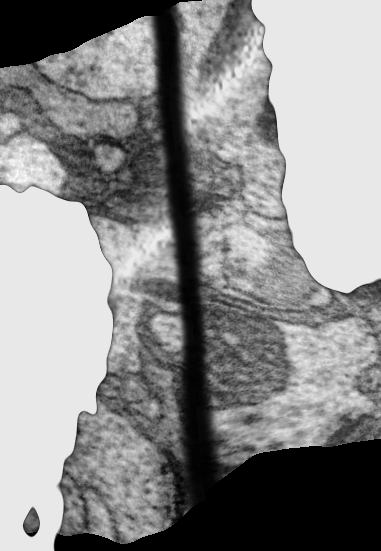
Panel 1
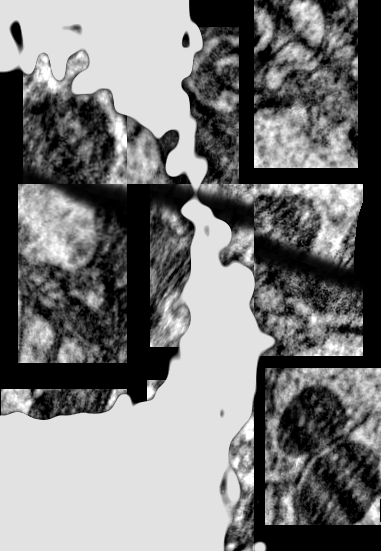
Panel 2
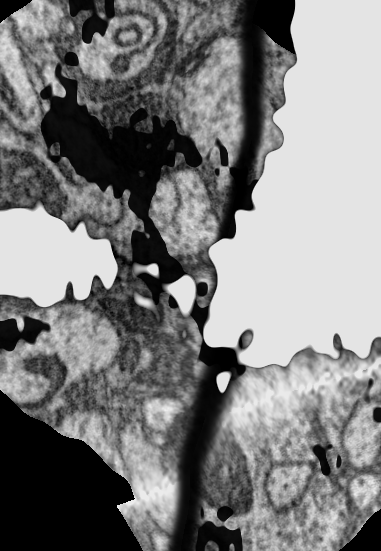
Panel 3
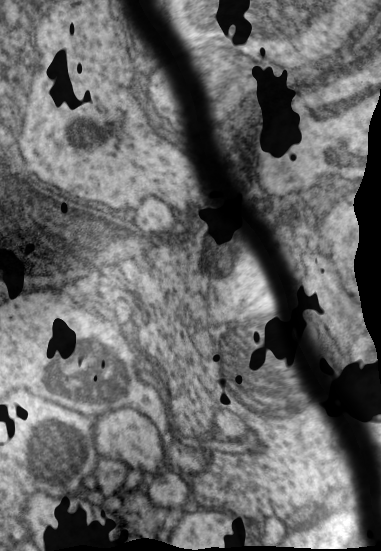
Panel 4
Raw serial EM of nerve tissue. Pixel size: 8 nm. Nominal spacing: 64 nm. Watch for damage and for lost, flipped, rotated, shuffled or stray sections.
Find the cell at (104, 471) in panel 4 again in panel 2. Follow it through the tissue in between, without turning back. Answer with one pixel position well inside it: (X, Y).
(286, 511)

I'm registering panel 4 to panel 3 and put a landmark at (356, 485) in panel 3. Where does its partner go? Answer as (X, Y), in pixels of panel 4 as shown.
(177, 483)

